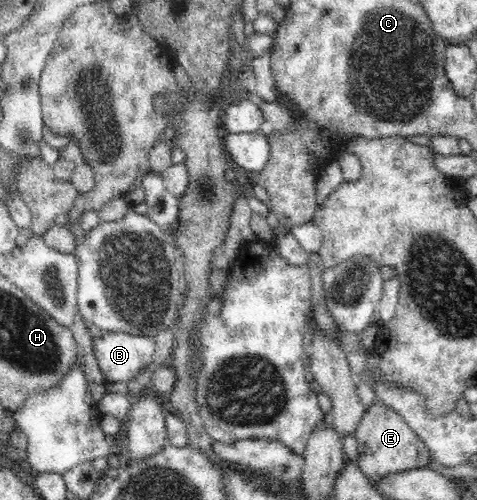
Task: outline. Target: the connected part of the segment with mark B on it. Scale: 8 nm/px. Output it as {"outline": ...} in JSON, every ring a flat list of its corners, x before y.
{"outline":[[122,330,103,332,93,340,93,353,106,381,127,383,154,365,155,339]]}

